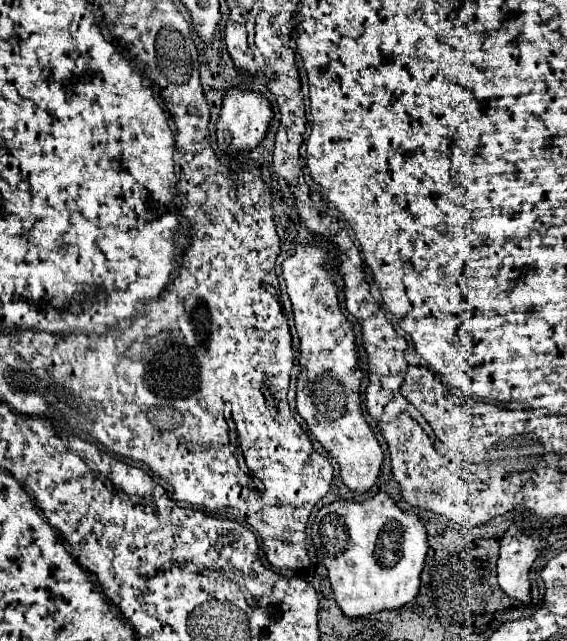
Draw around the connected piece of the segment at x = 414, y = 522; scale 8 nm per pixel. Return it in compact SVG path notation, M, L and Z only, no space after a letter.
M378 491L372 499L366 501L340 499L324 505L312 523L312 541L316 555L328 569L338 607L348 617L366 617L384 609L400 609L418 595L420 573L428 553L426 537L428 533L422 519L412 511L400 509L386 491Z

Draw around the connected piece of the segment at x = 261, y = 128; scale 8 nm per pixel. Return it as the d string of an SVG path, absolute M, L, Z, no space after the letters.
M242 87L226 89L224 99L222 99L220 117L218 117L218 123L216 123L218 147L222 151L242 151L242 149L256 147L264 139L264 133L268 131L272 115L274 113L270 109L270 103L260 91L242 89Z

